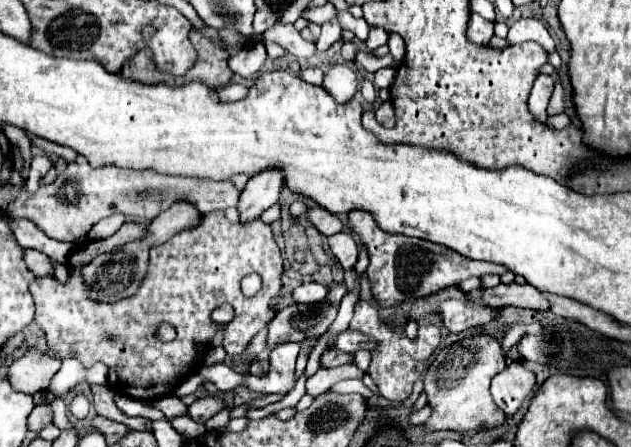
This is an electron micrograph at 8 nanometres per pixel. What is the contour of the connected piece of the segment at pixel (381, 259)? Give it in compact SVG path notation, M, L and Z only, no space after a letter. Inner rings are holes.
M352 210L348 228L358 234L360 242L368 248L370 266L366 270L370 282L372 282L372 294L382 306L392 306L396 302L404 300L416 300L424 298L428 294L434 294L442 288L456 286L458 282L470 278L470 276L486 276L486 274L498 274L502 276L508 272L506 266L492 264L492 262L480 262L460 256L456 250L422 240L422 238L408 238L404 234L388 234L382 232L380 226L376 226L376 220L364 212L364 210Z

